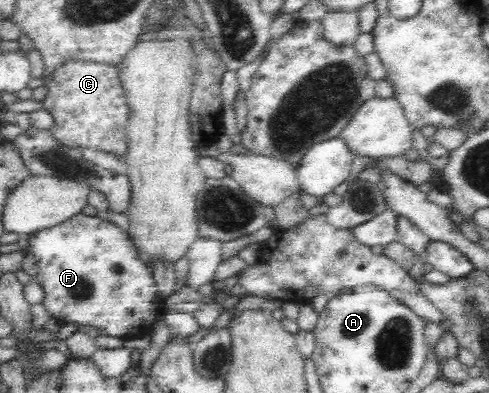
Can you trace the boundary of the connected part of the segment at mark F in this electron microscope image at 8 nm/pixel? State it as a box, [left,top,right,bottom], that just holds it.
[28,213,162,340]

